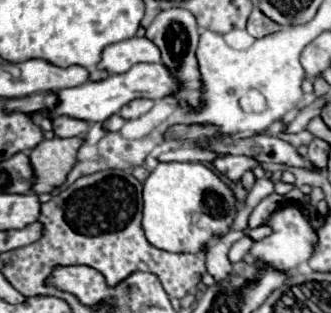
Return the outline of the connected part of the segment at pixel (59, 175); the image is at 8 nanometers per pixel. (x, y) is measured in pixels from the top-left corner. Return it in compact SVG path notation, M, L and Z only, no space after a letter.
M83 137L41 141L35 149L31 149L31 165L35 169L35 193L51 193L61 187L67 179L67 173L77 163L77 151L83 145Z

